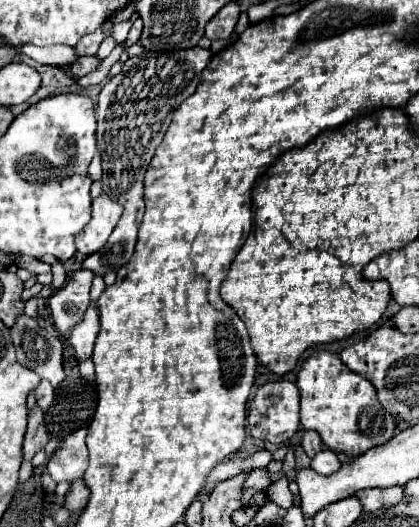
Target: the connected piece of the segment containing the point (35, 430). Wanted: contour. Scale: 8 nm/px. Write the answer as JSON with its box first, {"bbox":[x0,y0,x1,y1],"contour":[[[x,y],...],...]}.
{"bbox":[24,407,50,461],"contour":[[[34,407],[28,413],[28,431],[24,439],[24,461],[30,461],[36,451],[44,449],[48,443],[50,435],[46,433],[46,423],[44,423],[44,411],[40,407]]]}

